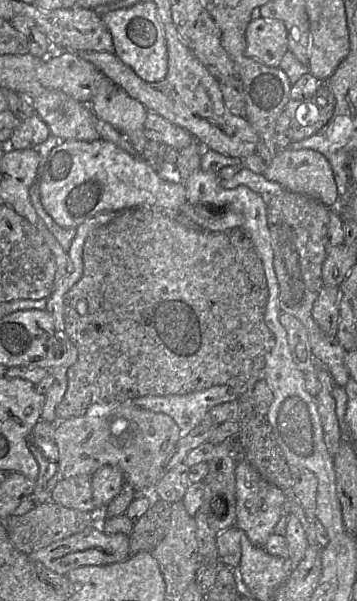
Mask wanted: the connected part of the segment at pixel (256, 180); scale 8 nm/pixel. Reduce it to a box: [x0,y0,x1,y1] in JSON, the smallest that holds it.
[219,167,284,204]

